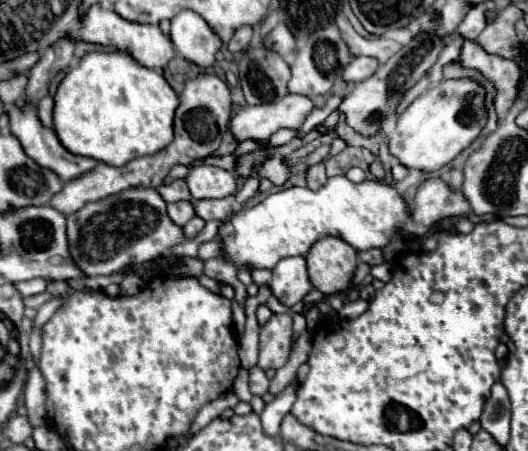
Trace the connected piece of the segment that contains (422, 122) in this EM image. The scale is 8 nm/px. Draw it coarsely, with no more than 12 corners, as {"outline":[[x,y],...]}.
{"outline":[[441,81],[399,117],[389,151],[433,173],[487,123],[485,91]]}

